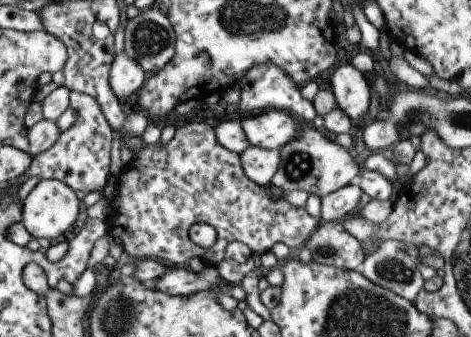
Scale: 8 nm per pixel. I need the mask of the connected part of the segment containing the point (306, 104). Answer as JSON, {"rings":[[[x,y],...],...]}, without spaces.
{"rings":[[[272,63],[252,68],[240,79],[238,85],[241,89],[239,111],[243,114],[251,113],[258,115],[258,113],[270,109],[278,109],[289,112],[293,116],[297,116],[305,121],[312,121],[318,115],[315,111],[314,103],[302,97],[300,85],[295,85],[294,81],[286,75],[286,71],[282,71],[280,67],[276,67]]]}

